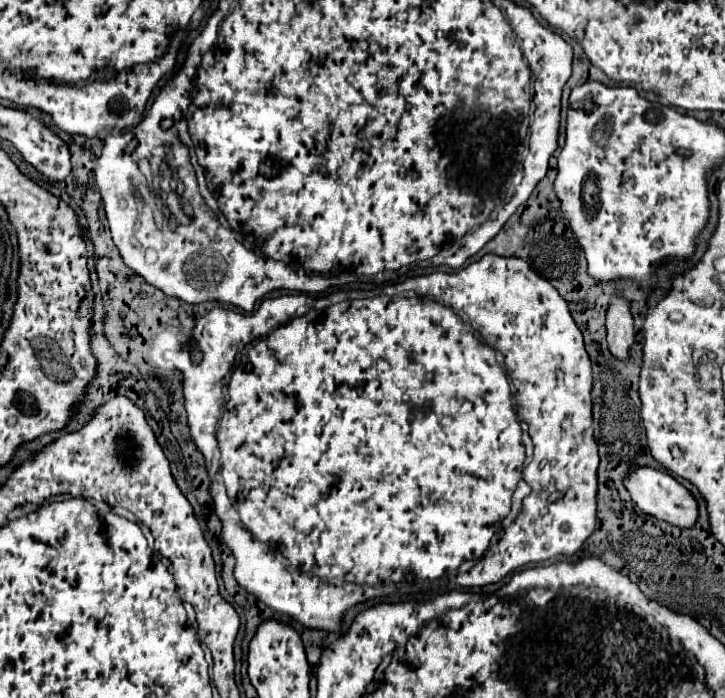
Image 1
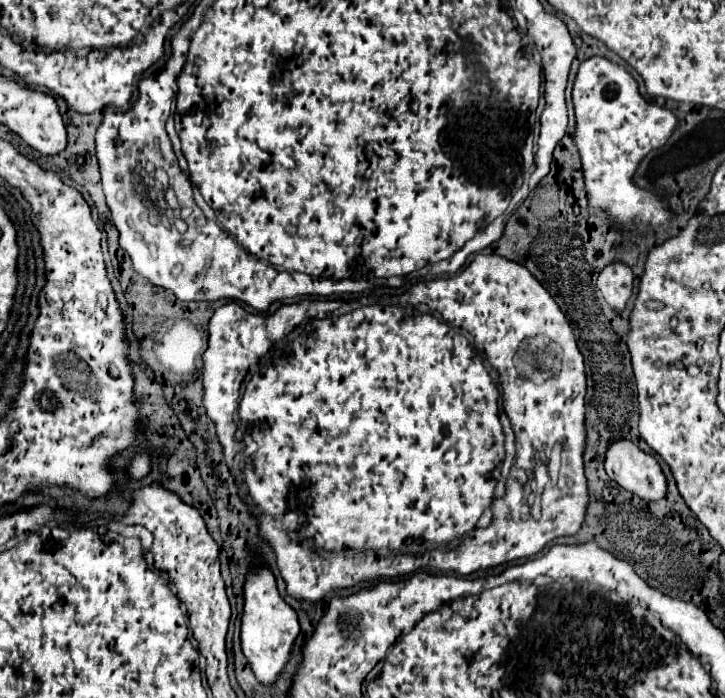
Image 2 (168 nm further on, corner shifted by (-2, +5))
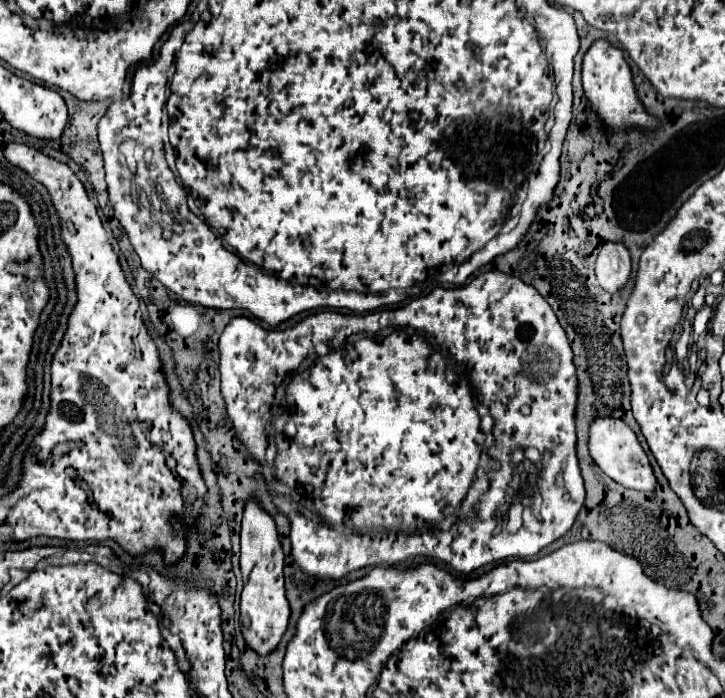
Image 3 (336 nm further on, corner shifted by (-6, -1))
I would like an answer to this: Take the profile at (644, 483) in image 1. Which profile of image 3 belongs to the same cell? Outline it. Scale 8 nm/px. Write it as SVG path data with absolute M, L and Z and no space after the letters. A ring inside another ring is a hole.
M596 418L590 424L590 438L588 438L588 450L592 460L598 464L598 468L608 474L612 480L616 480L618 484L626 486L626 488L634 488L634 490L654 490L656 488L656 478L654 472L650 468L650 462L636 438L636 434L632 432L632 428L620 420L620 418Z

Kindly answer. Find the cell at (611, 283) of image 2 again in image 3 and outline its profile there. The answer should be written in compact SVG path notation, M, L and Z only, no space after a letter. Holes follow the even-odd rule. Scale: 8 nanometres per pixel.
M604 242L596 264L596 278L608 292L618 292L630 278L630 254L620 242Z

